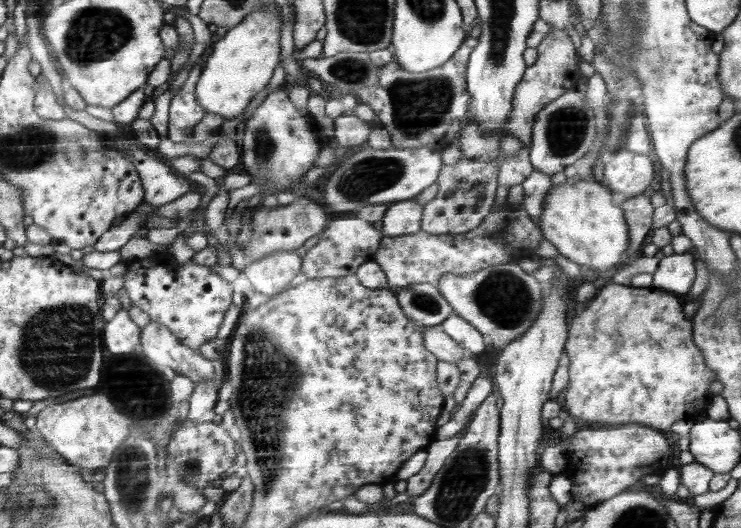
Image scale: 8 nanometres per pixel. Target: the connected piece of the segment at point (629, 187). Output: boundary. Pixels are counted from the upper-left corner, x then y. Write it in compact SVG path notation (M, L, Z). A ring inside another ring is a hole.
M622 147L612 150L604 163L603 182L622 198L642 194L654 178L654 164L648 154Z

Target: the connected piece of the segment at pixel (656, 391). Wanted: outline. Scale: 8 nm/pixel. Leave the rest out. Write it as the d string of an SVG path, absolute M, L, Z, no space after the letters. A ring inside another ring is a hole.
M623 284L605 285L582 314L574 314L571 335L568 336L569 383L561 395L562 405L570 415L598 424L626 424L638 422L650 428L668 428L678 420L693 420L697 414L708 411L710 384L714 372L706 368L704 355L692 342L692 320L684 316L680 300L668 292L651 287L638 288Z

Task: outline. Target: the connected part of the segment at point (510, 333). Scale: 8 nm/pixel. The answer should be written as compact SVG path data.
M497 264L486 267L470 274L445 274L436 284L448 301L448 305L455 310L455 315L464 318L472 324L483 336L490 336L492 346L502 349L512 341L516 341L532 328L543 308L543 294L545 286L536 280L534 275L526 273L518 264Z

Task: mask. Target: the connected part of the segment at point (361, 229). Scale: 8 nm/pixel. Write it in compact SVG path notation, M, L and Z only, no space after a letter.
M356 214L338 218L328 224L326 230L320 233L317 244L309 248L303 256L302 274L307 279L351 275L362 263L373 260L382 237L384 237L383 234L374 227L372 222L366 222Z

